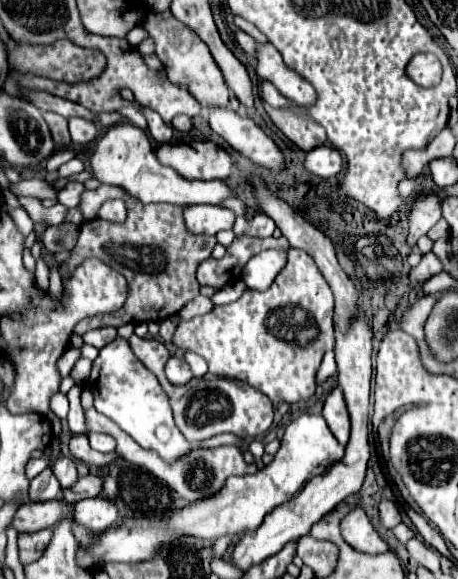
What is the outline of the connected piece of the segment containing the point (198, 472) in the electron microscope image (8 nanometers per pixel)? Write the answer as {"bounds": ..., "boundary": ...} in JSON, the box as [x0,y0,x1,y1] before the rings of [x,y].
{"bounds":[84,408,256,502],"boundary":[[[96,408],[84,410],[84,416],[86,416],[86,428],[88,428],[88,432],[104,432],[104,434],[114,436],[116,442],[118,442],[116,452],[120,452],[124,460],[128,460],[128,462],[132,462],[132,464],[136,464],[136,466],[142,466],[142,468],[150,470],[154,476],[166,480],[168,486],[170,486],[172,490],[176,490],[186,502],[194,502],[194,500],[198,500],[198,498],[216,494],[216,492],[224,486],[226,478],[232,476],[232,474],[250,474],[250,472],[256,472],[254,466],[250,466],[250,464],[244,462],[242,452],[240,452],[236,446],[220,446],[220,448],[214,448],[214,450],[194,448],[188,456],[180,458],[178,462],[166,464],[156,452],[140,448],[140,446],[138,446],[124,430],[120,430],[112,420],[108,420],[104,414],[96,412]]]}

